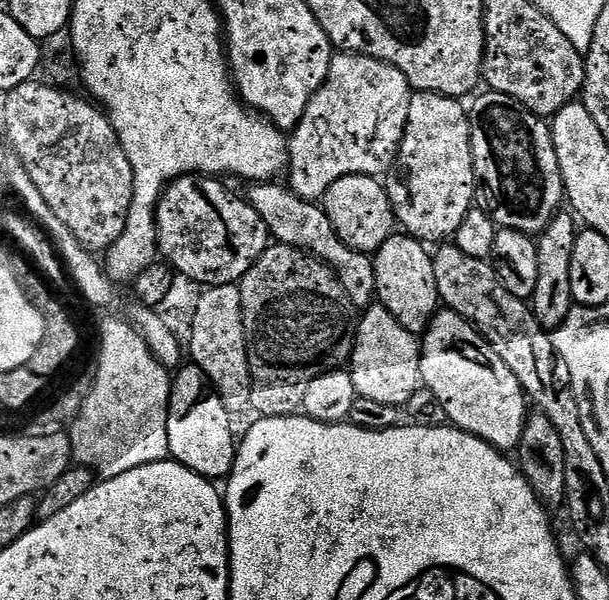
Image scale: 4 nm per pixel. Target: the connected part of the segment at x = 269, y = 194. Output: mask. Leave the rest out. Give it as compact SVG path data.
M268 184L263 187L264 197L251 197L250 203L254 210L266 222L275 239L286 246L294 246L304 250L314 257L321 259L327 266L331 266L341 275L345 283L345 290L354 303L355 309L367 309L375 299L377 293L377 278L373 257L362 251L355 251L340 240L334 225L328 218L326 211L311 199L302 198L285 185Z

